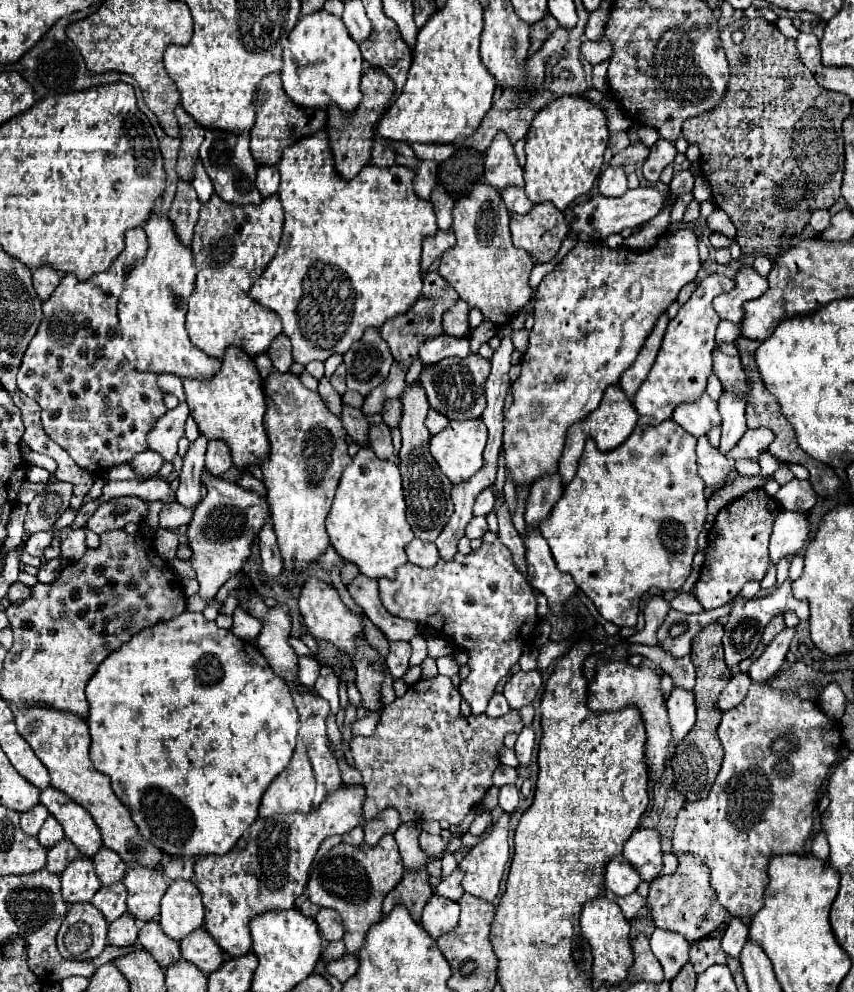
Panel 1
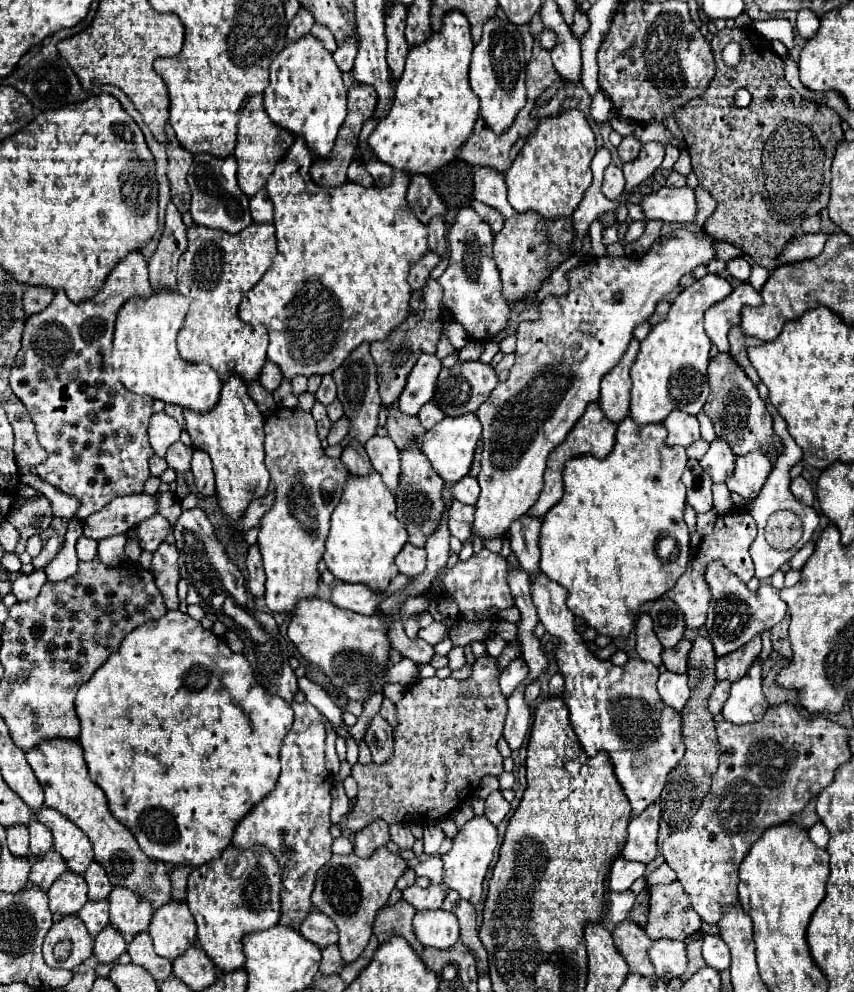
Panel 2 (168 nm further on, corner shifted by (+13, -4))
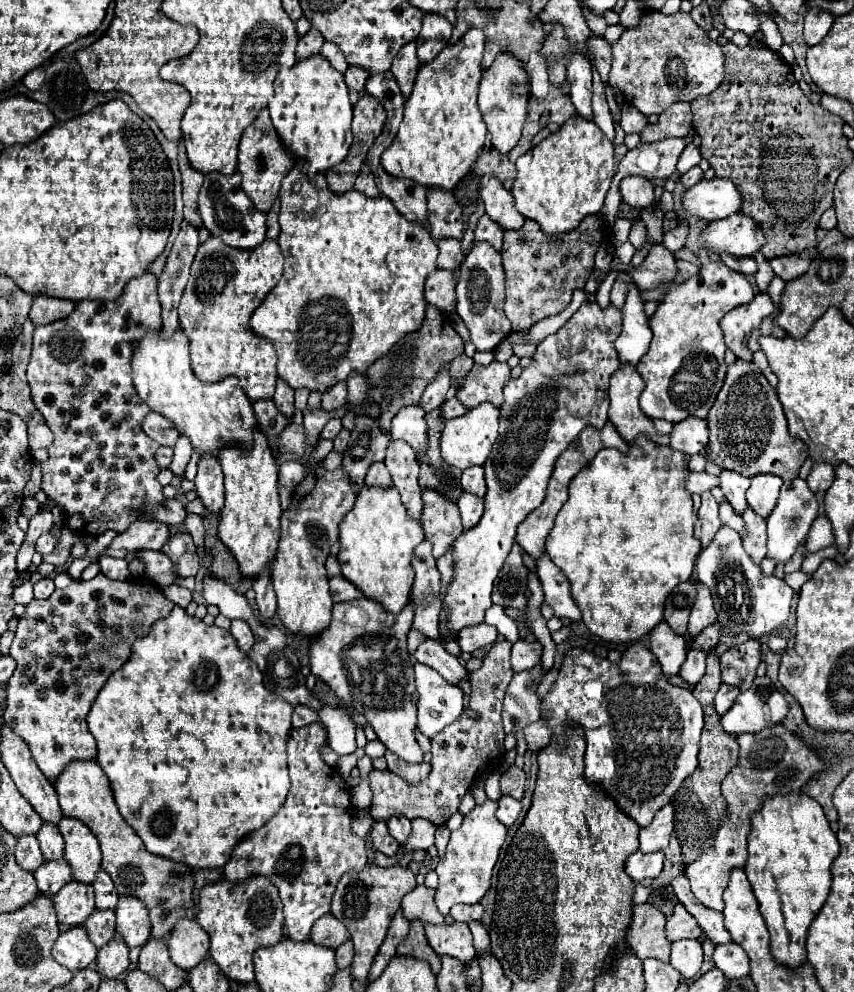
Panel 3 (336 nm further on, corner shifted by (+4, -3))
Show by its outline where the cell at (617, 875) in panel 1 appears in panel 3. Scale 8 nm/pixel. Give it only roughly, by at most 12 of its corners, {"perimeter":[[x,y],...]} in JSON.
{"perimeter":[[662,852],[626,860],[626,874],[634,882],[656,878],[664,866]]}

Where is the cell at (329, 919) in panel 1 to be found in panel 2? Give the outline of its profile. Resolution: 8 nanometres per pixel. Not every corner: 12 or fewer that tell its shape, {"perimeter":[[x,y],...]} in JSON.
{"perimeter":[[311,911],[299,933],[321,949],[337,943],[335,923]]}

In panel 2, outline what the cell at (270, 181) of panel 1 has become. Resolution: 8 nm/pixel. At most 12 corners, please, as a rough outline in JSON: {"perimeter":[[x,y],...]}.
{"perimeter":[[265,189],[251,199],[255,223],[271,223],[273,205]]}

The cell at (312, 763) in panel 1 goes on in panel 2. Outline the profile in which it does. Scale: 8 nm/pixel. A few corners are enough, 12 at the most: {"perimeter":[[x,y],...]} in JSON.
{"perimeter":[[291,703],[279,783],[237,825],[281,867],[281,913],[299,929],[333,857],[325,721]]}

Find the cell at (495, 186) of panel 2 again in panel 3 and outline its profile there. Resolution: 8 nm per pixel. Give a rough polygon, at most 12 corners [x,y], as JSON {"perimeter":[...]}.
{"perimeter":[[490,176],[480,190],[486,214],[504,230],[518,230],[524,216],[510,190]]}

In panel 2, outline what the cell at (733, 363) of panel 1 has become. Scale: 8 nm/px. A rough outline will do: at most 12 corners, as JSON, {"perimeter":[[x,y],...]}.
{"perimeter":[[731,355],[711,359],[703,411],[733,455],[783,443]]}

